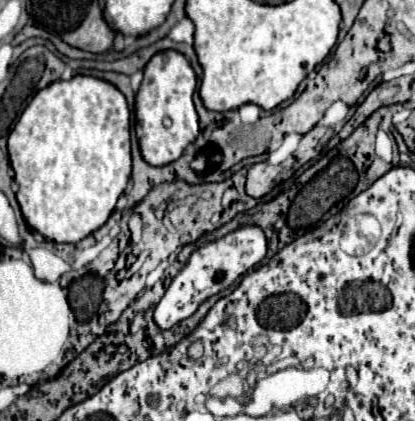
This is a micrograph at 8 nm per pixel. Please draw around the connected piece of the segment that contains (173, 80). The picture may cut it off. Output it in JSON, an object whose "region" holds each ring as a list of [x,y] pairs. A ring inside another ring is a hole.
{"region":[[[176,50],[154,54],[144,68],[144,78],[136,94],[136,136],[142,158],[152,166],[164,166],[180,158],[190,142],[200,134],[198,114],[192,102],[196,90],[196,72]]]}

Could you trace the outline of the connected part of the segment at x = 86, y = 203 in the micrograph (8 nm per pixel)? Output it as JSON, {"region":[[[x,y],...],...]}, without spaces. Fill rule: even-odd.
{"region":[[[86,74],[70,80],[56,80],[50,88],[42,88],[28,108],[22,112],[8,138],[10,164],[18,182],[20,210],[34,230],[54,242],[76,244],[84,236],[96,232],[112,214],[120,194],[124,192],[130,172],[130,110],[124,94],[110,82]]]}

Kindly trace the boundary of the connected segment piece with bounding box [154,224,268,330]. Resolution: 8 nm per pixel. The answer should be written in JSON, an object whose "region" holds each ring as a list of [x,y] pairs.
{"region":[[[256,224],[240,226],[232,232],[228,232],[226,236],[222,236],[220,240],[214,240],[214,242],[194,250],[192,256],[188,258],[188,262],[184,264],[184,268],[172,278],[166,294],[156,304],[154,322],[162,330],[168,330],[174,324],[178,324],[180,320],[192,316],[204,300],[230,288],[238,276],[242,276],[244,272],[254,268],[266,256],[266,250],[268,250],[268,246],[266,246],[264,230]]]}

